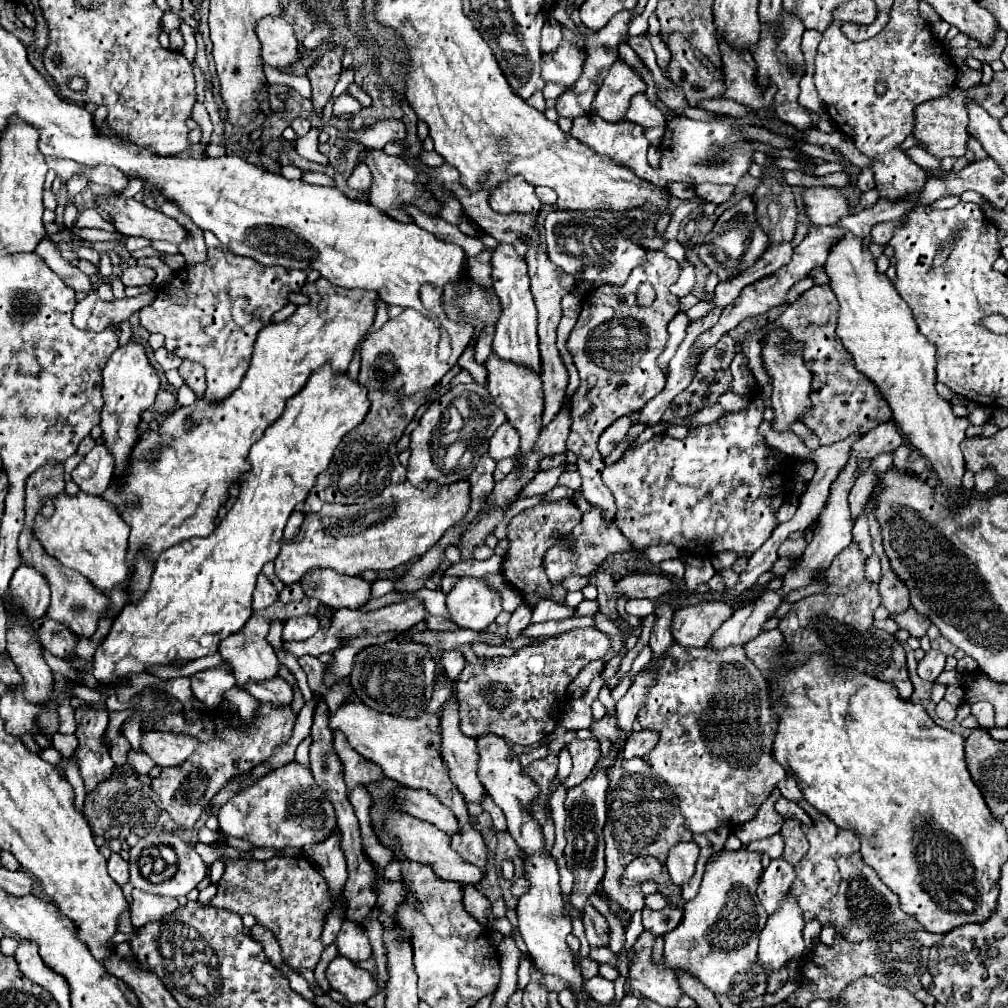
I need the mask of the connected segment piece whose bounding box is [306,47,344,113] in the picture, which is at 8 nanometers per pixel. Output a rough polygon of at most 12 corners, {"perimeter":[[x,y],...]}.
{"perimeter":[[332,47],[306,71],[312,105],[320,113],[342,69],[342,47]]}

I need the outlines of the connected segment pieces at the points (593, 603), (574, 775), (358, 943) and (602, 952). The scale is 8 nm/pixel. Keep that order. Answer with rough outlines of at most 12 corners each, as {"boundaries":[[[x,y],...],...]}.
{"boundaries":[[[585,599],[574,617],[592,616],[599,611],[597,599]],[[598,739],[568,745],[574,765],[564,787],[580,785],[600,759]],[[350,921],[334,943],[354,963],[372,955],[368,935]],[[591,947],[589,958],[614,968],[618,956],[607,947]]]}

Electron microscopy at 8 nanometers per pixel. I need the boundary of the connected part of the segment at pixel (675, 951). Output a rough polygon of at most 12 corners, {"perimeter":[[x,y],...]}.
{"perimeter":[[760,851],[708,859],[664,965],[732,1003],[766,993]]}

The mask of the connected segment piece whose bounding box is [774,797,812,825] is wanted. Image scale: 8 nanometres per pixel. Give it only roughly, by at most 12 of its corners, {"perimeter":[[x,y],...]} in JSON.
{"perimeter":[[780,797],[774,803],[776,813],[784,819],[796,817],[804,825],[812,825],[798,803]]}

